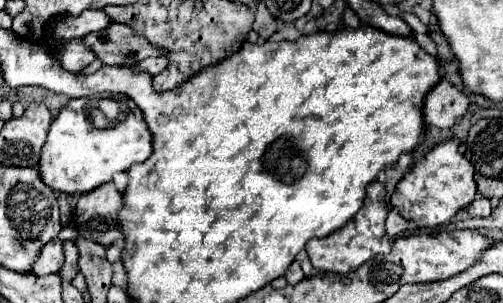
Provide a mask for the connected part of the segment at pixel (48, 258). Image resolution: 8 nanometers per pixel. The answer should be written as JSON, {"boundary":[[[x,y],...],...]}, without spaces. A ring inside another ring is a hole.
{"boundary":[[[56,237],[56,241],[50,241],[44,245],[40,251],[40,257],[36,257],[36,265],[32,265],[34,275],[50,275],[60,271],[64,263],[64,253],[62,253],[62,241]]]}

